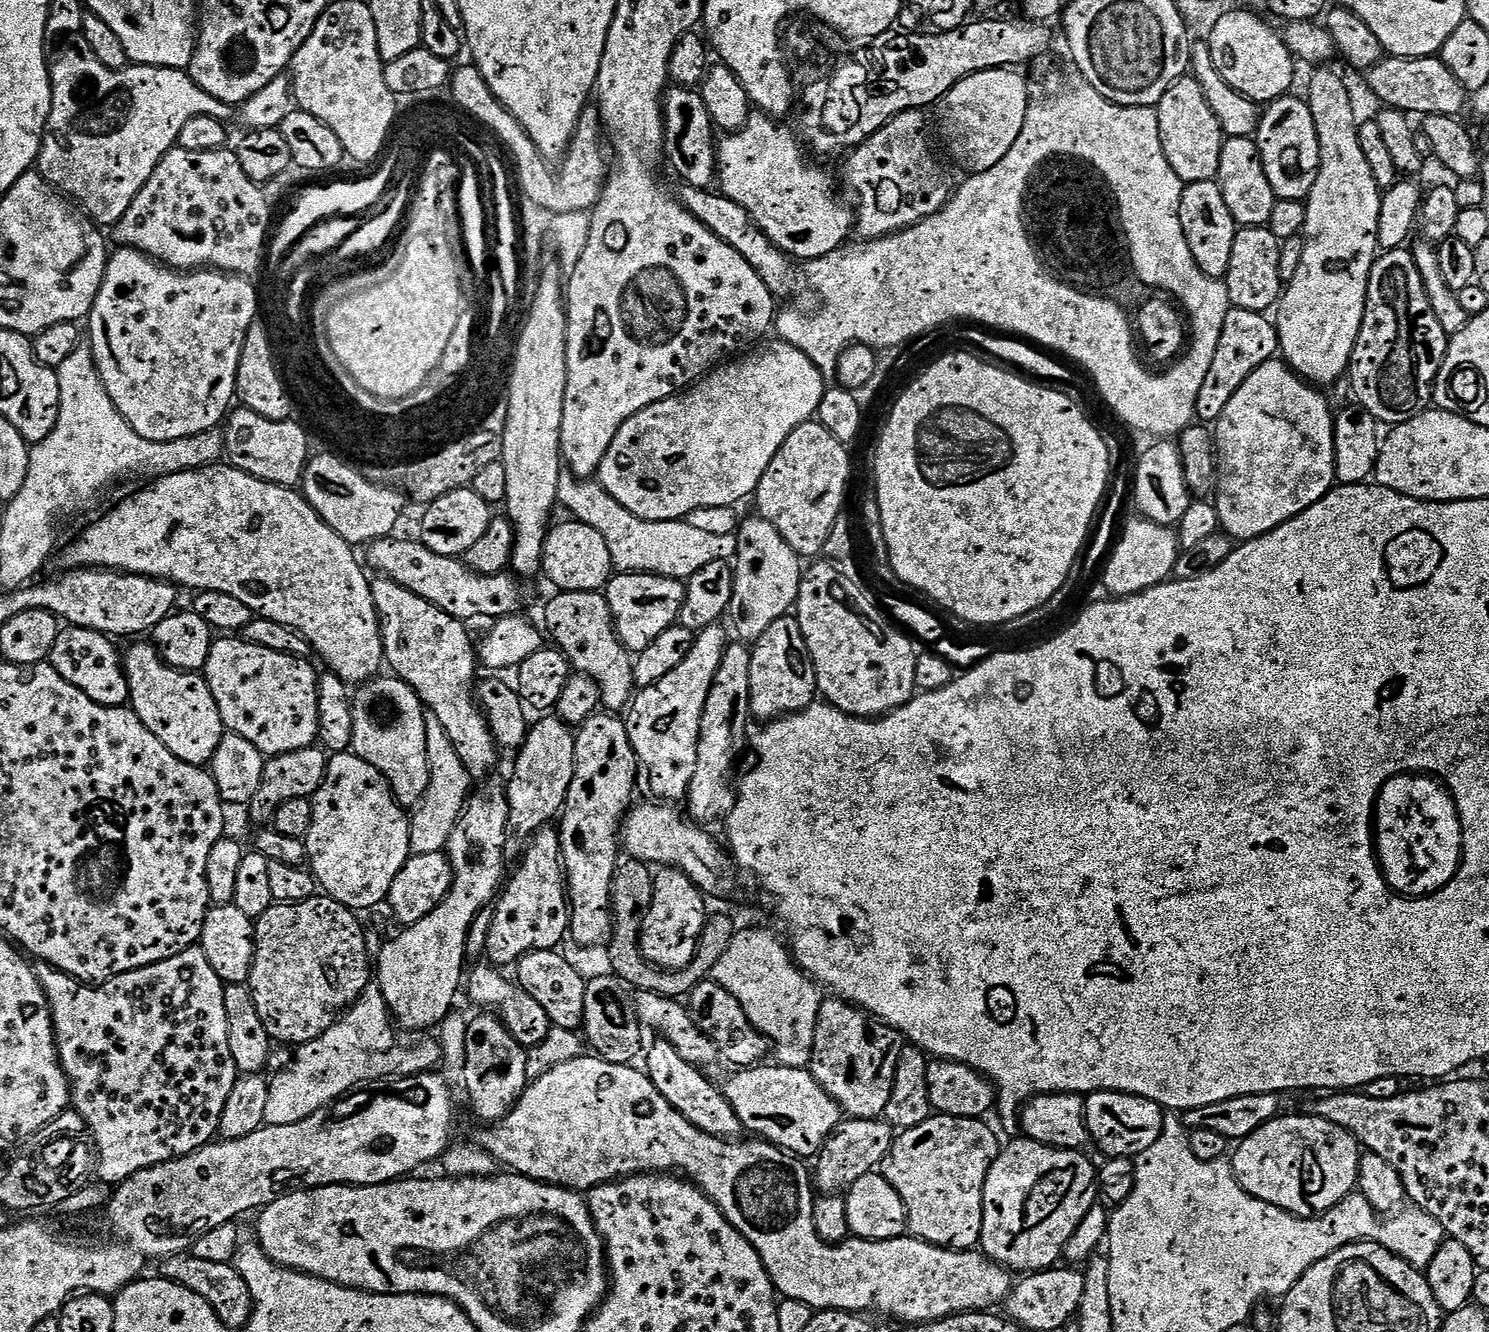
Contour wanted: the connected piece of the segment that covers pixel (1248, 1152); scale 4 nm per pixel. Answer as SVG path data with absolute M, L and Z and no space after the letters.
M1281 1114L1275 1120L1266 1122L1254 1134L1235 1145L1230 1156L1232 1173L1236 1181L1244 1187L1255 1200L1270 1202L1290 1214L1307 1218L1321 1216L1328 1212L1335 1204L1342 1202L1346 1197L1353 1195L1356 1179L1361 1179L1360 1162L1362 1149L1350 1133L1334 1122L1326 1122L1322 1118L1305 1114Z

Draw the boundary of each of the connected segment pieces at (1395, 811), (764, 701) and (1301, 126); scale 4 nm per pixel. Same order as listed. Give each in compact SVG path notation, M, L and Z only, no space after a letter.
M1428 774L1392 776L1374 805L1374 843L1389 888L1405 898L1441 892L1456 876L1464 850L1460 815L1448 789Z
M787 614L777 621L751 645L750 702L751 715L763 722L779 720L794 712L803 712L817 695L816 675L800 624L795 615Z
M1289 94L1273 100L1263 109L1254 139L1266 178L1270 178L1270 186L1277 200L1307 201L1320 169L1318 134L1314 130L1314 114L1310 114L1307 99L1300 97L1299 100L1296 94Z

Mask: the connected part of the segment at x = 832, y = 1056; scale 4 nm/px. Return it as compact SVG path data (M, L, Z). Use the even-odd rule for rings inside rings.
M839 998L821 999L812 1047L812 1077L840 1105L841 1113L857 1120L883 1117L890 1102L902 1047L900 1033Z

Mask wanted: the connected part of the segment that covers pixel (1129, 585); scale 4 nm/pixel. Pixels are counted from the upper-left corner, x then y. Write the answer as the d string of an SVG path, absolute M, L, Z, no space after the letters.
M1145 518L1137 519L1127 521L1122 542L1118 542L1118 550L1114 550L1114 558L1110 558L1110 566L1106 566L1104 571L1102 588L1108 591L1105 593L1109 597L1136 596L1165 583L1173 575L1175 562L1181 556L1177 533L1171 527Z

